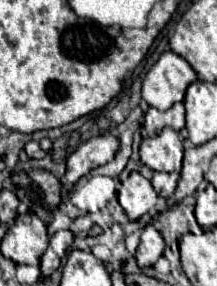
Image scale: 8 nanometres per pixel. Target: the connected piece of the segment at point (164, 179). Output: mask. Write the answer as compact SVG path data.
M154 172L154 178L152 178L152 186L154 190L162 196L162 198L168 198L174 194L176 190L176 182L178 182L178 174L168 174L168 172Z

